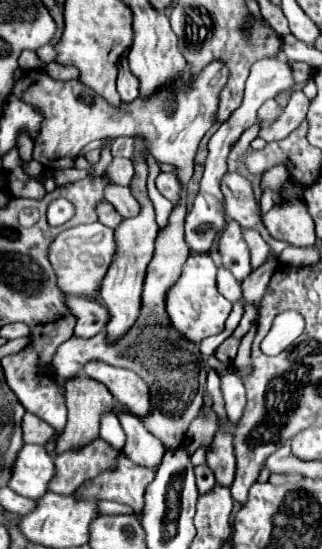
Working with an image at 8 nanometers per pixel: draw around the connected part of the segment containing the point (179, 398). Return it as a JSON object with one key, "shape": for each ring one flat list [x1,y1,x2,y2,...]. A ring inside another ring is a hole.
{"shape":[[181,201,177,207,173,207,169,225,157,237,155,255,147,267,147,277,145,277,145,285,143,285,141,315,139,315,137,323,133,325,133,329,113,345,109,345,105,341,105,333,99,333,89,339,71,337,57,349,57,353,53,357,55,373,61,379,63,377,71,379,71,377,79,375,81,369,85,367,85,363,89,363,91,359,135,371,149,385,151,395,153,395,151,397,153,409,151,409,151,415,143,419,143,425,155,437,159,437,163,441,165,449,177,449,183,443,191,421,199,415,199,411,203,407,205,375,207,375,199,347,195,343,185,341,169,325,167,311,165,311,165,293,179,279,183,263,189,257,189,247,183,239,183,219,185,219,185,201]]}

